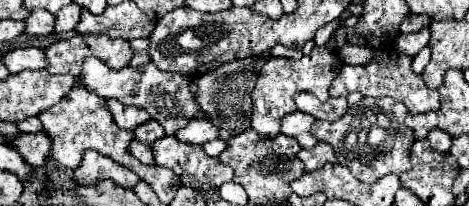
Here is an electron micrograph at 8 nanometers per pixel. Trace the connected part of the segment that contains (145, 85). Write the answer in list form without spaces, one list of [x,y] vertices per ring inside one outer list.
[[[91,57],[83,63],[83,85],[85,89],[97,93],[103,99],[117,99],[125,105],[135,105],[145,109],[163,129],[167,135],[175,135],[175,131],[183,129],[191,119],[195,119],[201,113],[201,107],[197,103],[197,75],[177,75],[159,71],[155,63],[147,63],[141,67],[123,67],[123,69],[111,69],[105,61]]]

